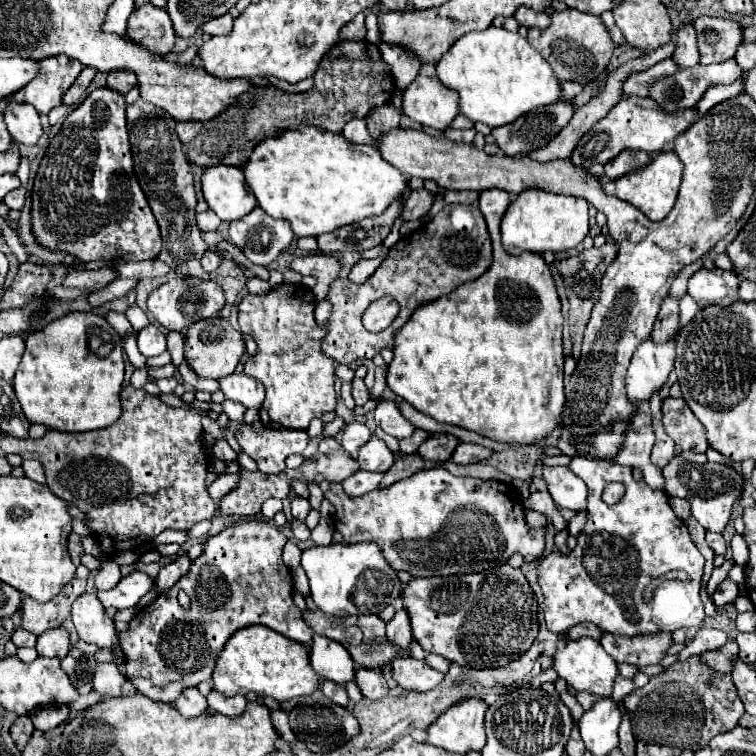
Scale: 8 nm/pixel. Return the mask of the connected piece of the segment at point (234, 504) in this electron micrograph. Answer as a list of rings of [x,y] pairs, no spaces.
[[[242,470],[240,484],[220,500],[220,512],[238,516],[258,514],[264,500],[288,496],[292,478],[294,470],[284,470],[278,474]]]

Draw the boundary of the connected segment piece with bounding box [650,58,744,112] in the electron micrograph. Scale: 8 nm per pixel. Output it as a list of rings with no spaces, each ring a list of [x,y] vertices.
[[[734,58],[710,66],[698,64],[694,68],[684,68],[674,76],[656,80],[650,88],[650,98],[656,100],[666,112],[694,108],[710,86],[732,84],[740,78],[744,78],[744,72],[738,68]]]

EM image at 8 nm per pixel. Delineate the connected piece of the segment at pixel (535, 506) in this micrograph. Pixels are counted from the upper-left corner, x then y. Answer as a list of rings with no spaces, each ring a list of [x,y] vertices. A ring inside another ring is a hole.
[[[530,494],[530,498],[524,502],[524,506],[530,508],[530,510],[536,510],[540,514],[544,514],[548,518],[548,522],[556,530],[562,530],[566,526],[566,520],[560,516],[560,512],[556,510],[554,500],[548,494]]]

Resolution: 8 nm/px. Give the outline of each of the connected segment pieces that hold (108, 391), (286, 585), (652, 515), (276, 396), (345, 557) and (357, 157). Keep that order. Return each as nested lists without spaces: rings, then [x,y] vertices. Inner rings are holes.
[[[68,312],[26,338],[26,350],[12,380],[12,386],[30,422],[38,422],[60,432],[88,432],[106,428],[114,424],[120,416],[120,390],[124,382],[124,368],[122,338],[106,322],[106,318],[92,312]]]
[[[236,522],[216,536],[206,540],[204,552],[192,562],[190,572],[182,576],[172,588],[160,592],[160,596],[146,608],[142,608],[132,620],[126,632],[120,632],[120,646],[124,650],[126,662],[124,672],[126,678],[136,686],[136,690],[156,702],[172,704],[182,688],[198,686],[204,680],[212,678],[212,670],[216,660],[226,644],[226,640],[240,628],[250,624],[264,624],[290,640],[302,642],[306,646],[312,644],[314,632],[304,622],[302,612],[296,608],[294,596],[294,578],[290,568],[282,562],[282,548],[286,544],[286,536],[272,522]],[[184,590],[190,596],[190,608],[182,608],[178,604],[178,592]]]
[[[572,458],[570,470],[588,486],[588,522],[572,552],[550,552],[540,560],[538,582],[544,594],[544,618],[550,632],[566,634],[568,628],[584,622],[622,636],[700,626],[706,618],[700,602],[704,556],[690,540],[686,524],[672,512],[668,496],[652,490],[646,482],[636,482],[630,466]],[[610,482],[626,486],[624,496],[612,506],[602,500],[602,490]],[[672,570],[684,570],[690,582],[664,580],[652,598],[646,600],[646,586]]]
[[[280,284],[262,296],[246,294],[238,306],[242,334],[250,334],[258,344],[258,354],[244,364],[244,372],[266,388],[266,400],[260,408],[264,428],[306,430],[312,418],[336,408],[334,378],[338,362],[322,352],[322,340],[330,324],[318,324],[314,310],[316,298],[302,284]]]
[[[370,542],[312,546],[302,552],[302,568],[310,580],[314,604],[332,616],[380,614],[402,596],[402,582],[386,562],[382,550]]]
[[[300,124],[294,130],[286,130],[280,136],[272,136],[262,140],[250,154],[250,158],[244,164],[244,176],[246,184],[256,196],[258,206],[272,218],[288,220],[292,226],[292,232],[302,236],[320,236],[326,232],[332,232],[336,228],[342,228],[346,224],[358,222],[362,218],[380,214],[386,210],[386,206],[398,198],[406,188],[408,180],[402,172],[398,172],[392,164],[388,164],[378,150],[366,144],[352,144],[342,134],[326,132],[324,128]]]

